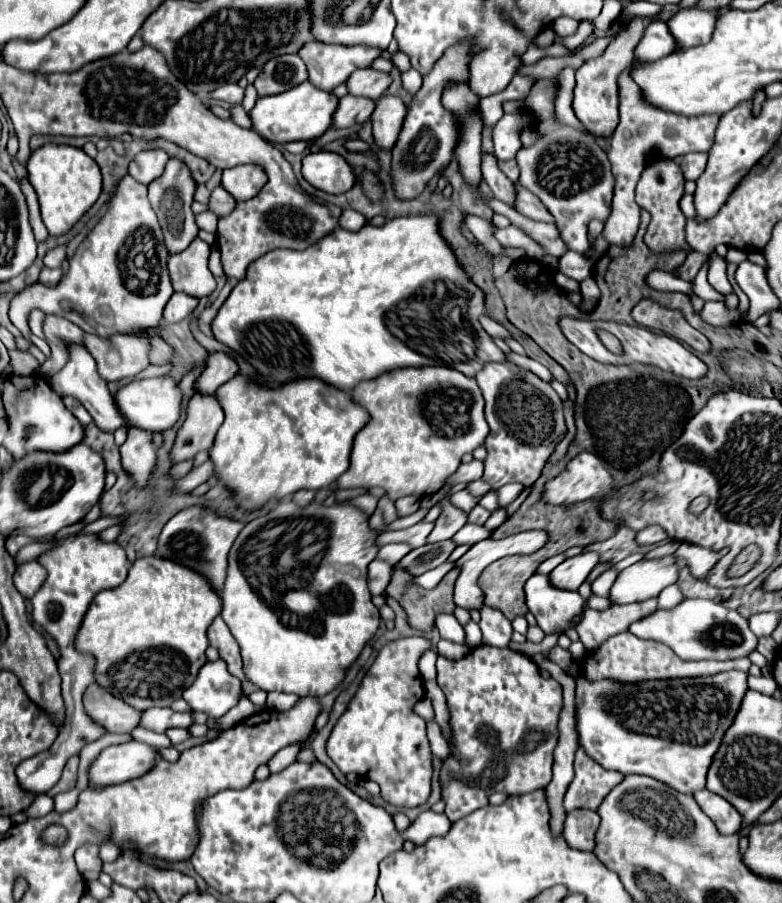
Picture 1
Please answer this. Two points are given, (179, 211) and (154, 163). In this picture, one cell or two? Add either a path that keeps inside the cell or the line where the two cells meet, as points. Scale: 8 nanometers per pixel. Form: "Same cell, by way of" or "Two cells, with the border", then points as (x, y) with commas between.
Two cells, with the border (147, 185), (155, 181), (156, 178), (161, 177), (162, 172), (165, 170), (166, 164), (168, 163), (169, 158)

